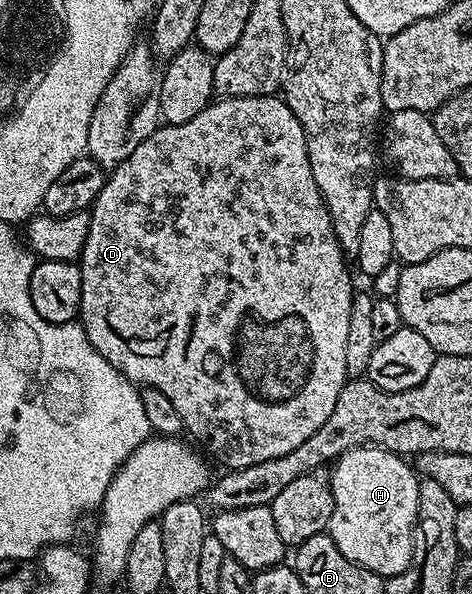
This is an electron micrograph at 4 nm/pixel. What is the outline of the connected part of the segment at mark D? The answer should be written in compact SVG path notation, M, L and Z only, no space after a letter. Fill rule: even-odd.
M280 95L272 96L252 96L251 98L217 98L212 102L206 103L205 108L201 109L195 117L183 125L173 125L166 123L139 143L130 156L118 164L118 166L108 173L103 190L93 200L93 207L88 209L89 229L87 230L87 242L81 251L79 267L81 269L81 310L79 321L90 340L91 346L95 348L116 370L121 371L133 385L144 386L159 390L159 394L167 397L167 402L175 406L179 418L183 418L185 423L184 431L190 432L211 455L217 460L225 463L226 469L246 468L255 466L259 462L267 462L267 458L280 458L283 454L291 454L295 446L307 442L323 422L331 415L331 410L335 410L335 402L339 402L339 394L347 382L347 329L351 323L351 302L355 295L353 280L349 277L347 257L344 250L339 246L335 238L335 230L331 226L329 212L325 204L321 201L321 192L315 186L315 178L311 174L309 165L309 151L305 149L305 136L299 126L299 118L291 114L291 110L285 104Z

